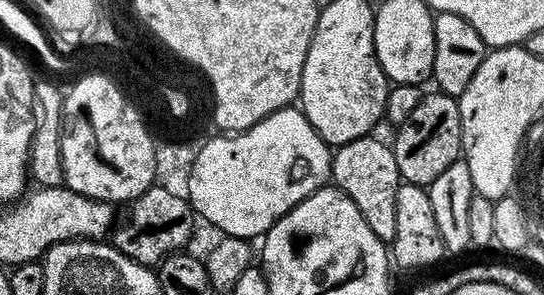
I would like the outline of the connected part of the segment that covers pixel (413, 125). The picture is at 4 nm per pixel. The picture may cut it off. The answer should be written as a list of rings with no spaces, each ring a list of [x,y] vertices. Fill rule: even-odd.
[[[435,89],[424,94],[421,105],[413,109],[409,121],[398,124],[393,142],[393,150],[397,157],[397,169],[402,182],[416,183],[419,187],[430,187],[449,165],[460,158],[463,150],[463,126],[461,125],[461,109],[459,100],[454,95],[445,95]]]

